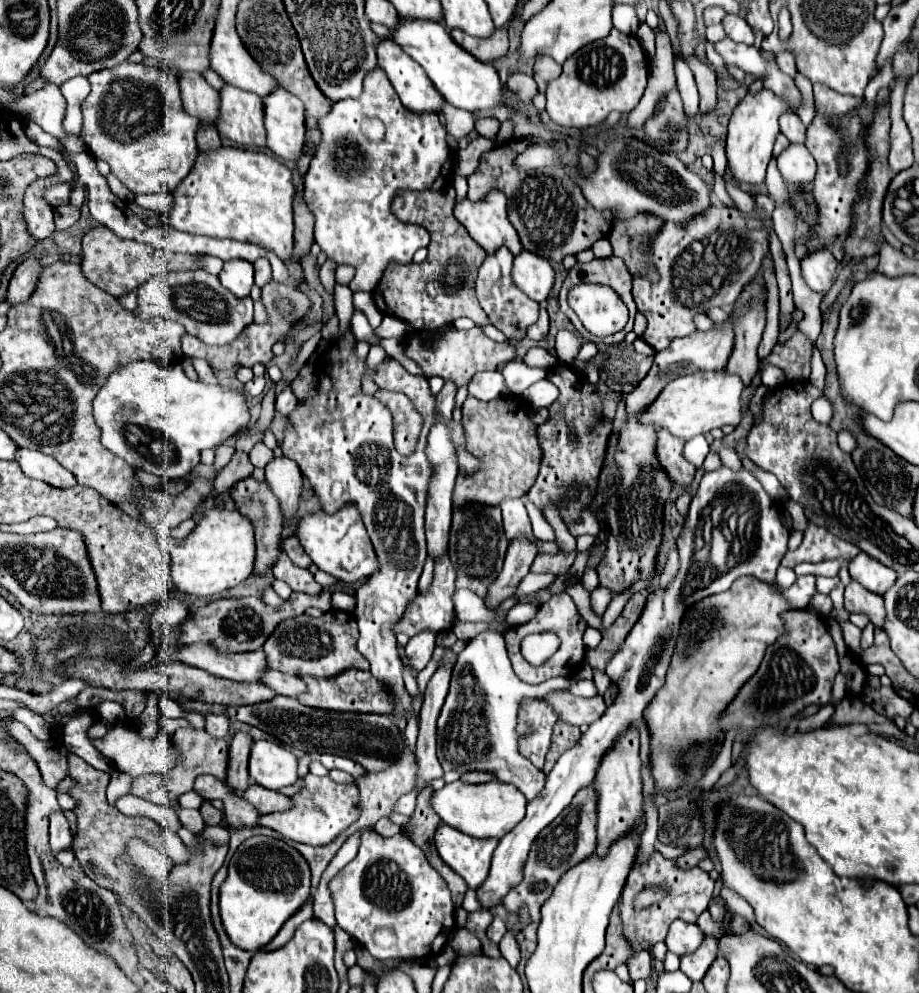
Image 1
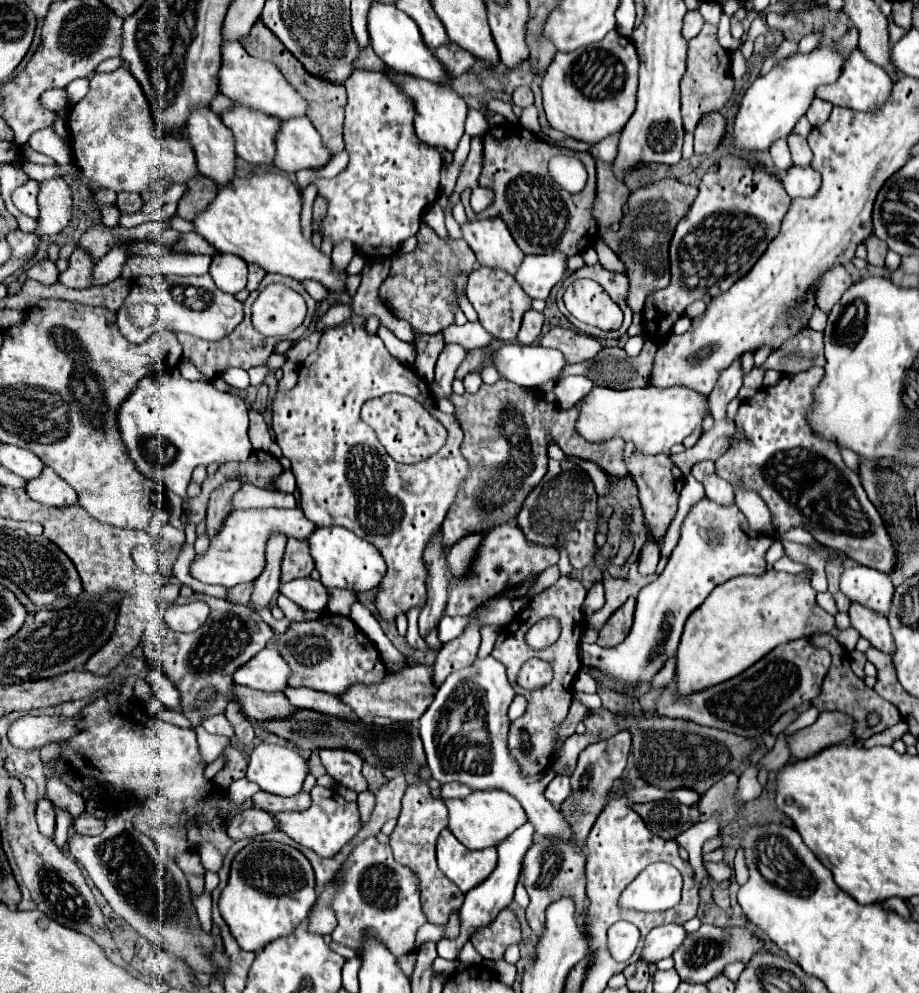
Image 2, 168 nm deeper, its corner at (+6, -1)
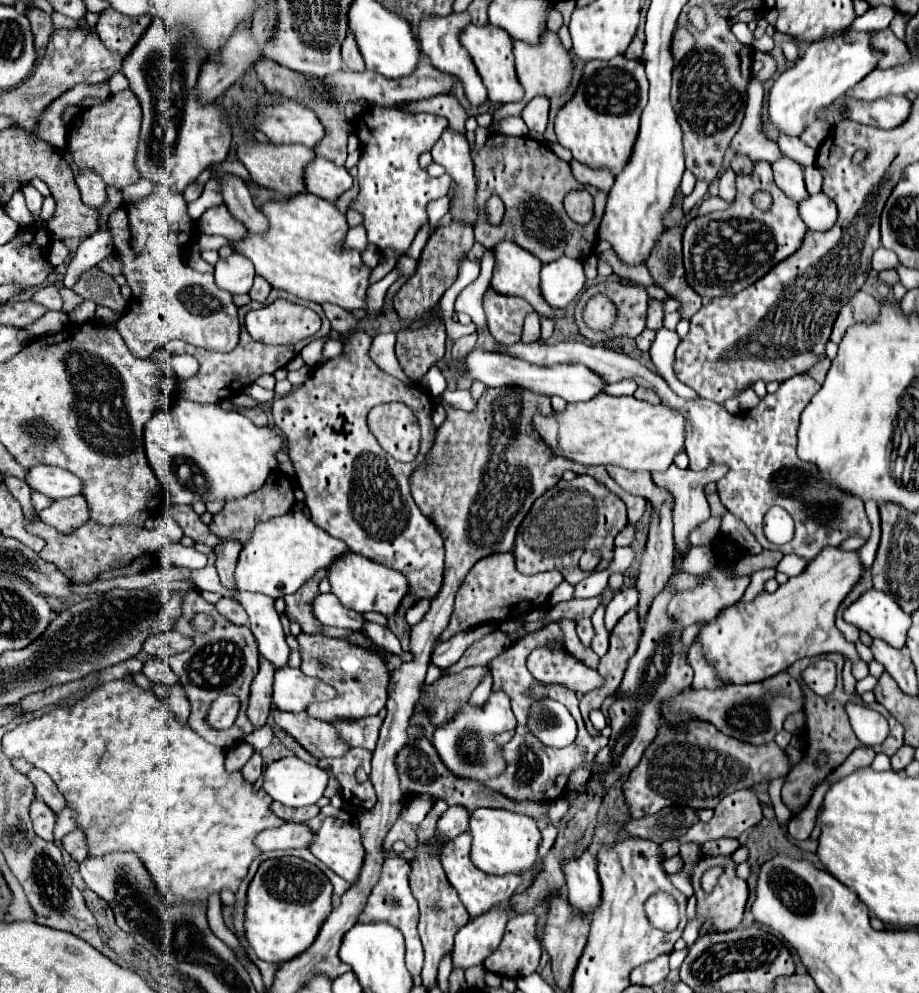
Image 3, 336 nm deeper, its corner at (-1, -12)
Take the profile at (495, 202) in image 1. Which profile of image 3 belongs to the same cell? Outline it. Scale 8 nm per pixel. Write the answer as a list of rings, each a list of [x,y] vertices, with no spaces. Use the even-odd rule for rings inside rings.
[[[503,240],[493,248],[495,270],[491,286],[499,294],[525,298],[537,314],[557,318],[563,312],[549,308],[539,290],[539,270],[541,262],[521,246],[511,240]]]

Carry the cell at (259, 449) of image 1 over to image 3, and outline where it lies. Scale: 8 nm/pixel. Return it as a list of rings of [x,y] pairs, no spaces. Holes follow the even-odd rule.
[[[275,470],[267,478],[267,482],[259,490],[255,490],[255,494],[247,494],[243,498],[229,500],[223,506],[223,510],[213,516],[213,520],[209,524],[209,530],[213,534],[217,534],[217,538],[221,538],[221,540],[237,538],[241,544],[245,544],[259,520],[269,520],[269,518],[287,514],[293,508],[293,502],[295,502],[295,498],[293,498],[293,486],[291,486],[289,478],[281,470]]]

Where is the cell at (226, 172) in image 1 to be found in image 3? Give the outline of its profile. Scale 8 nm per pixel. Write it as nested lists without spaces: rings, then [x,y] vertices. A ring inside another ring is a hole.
[[[303,192],[289,196],[287,200],[269,200],[259,210],[271,224],[267,232],[247,232],[245,238],[231,242],[231,248],[237,254],[243,254],[253,262],[259,276],[263,276],[273,288],[287,290],[317,304],[331,302],[345,310],[365,306],[371,270],[361,262],[359,252],[343,248],[343,238],[349,226],[333,202]]]

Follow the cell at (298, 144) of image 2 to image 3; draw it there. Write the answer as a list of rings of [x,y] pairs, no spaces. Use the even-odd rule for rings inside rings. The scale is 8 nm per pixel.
[[[315,154],[303,172],[305,188],[311,194],[317,194],[319,198],[327,198],[331,202],[335,202],[335,198],[339,198],[339,194],[349,190],[353,184],[351,174],[343,166],[329,162],[321,154]]]

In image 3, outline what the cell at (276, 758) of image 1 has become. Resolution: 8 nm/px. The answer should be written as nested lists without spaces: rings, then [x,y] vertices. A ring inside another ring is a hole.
[[[297,756],[271,762],[263,770],[263,790],[277,802],[299,808],[315,804],[327,786],[327,772]]]

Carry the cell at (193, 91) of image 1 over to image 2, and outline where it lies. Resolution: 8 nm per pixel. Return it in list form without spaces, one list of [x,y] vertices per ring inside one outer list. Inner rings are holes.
[[[192,109],[188,121],[188,139],[192,143],[196,163],[202,175],[212,179],[216,185],[226,187],[236,177],[236,151],[234,151],[234,135],[224,127],[220,117],[212,109]]]

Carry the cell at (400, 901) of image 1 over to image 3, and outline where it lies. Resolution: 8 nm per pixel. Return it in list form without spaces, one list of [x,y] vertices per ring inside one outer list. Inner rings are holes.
[[[387,856],[381,868],[381,878],[379,882],[373,886],[367,904],[359,916],[357,922],[387,922],[395,928],[399,928],[405,936],[405,946],[407,946],[407,970],[413,976],[421,974],[421,966],[423,966],[423,946],[417,934],[417,922],[419,922],[419,906],[415,902],[415,896],[411,894],[409,882],[407,882],[407,872],[409,872],[409,862],[399,858],[399,856]]]

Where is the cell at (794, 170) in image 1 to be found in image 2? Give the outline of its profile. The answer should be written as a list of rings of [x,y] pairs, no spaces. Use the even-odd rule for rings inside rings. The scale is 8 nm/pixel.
[[[792,167],[792,171],[788,171],[788,175],[782,175],[782,183],[786,193],[792,199],[798,197],[812,197],[816,195],[816,191],[820,189],[820,175],[812,169],[812,167]]]

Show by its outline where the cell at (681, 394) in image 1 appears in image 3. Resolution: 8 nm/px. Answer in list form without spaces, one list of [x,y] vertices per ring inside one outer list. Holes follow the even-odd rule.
[[[597,394],[587,402],[567,404],[565,412],[535,416],[533,428],[555,454],[585,466],[617,464],[627,470],[663,472],[685,450],[685,416],[671,410],[671,406],[649,404],[633,396]]]

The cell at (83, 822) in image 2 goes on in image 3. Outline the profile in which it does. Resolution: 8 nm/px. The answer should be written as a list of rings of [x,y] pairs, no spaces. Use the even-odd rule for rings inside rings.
[[[73,830],[67,836],[63,836],[63,848],[77,860],[81,862],[83,858],[87,858],[87,836],[81,830]]]

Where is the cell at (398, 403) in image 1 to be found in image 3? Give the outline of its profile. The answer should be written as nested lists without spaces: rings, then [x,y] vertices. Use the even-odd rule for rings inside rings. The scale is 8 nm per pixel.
[[[399,402],[379,404],[367,416],[367,426],[381,448],[399,462],[413,462],[421,446],[421,430],[415,412]]]

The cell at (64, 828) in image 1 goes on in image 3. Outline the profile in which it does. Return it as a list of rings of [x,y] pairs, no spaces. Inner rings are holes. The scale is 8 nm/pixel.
[[[35,800],[31,804],[31,818],[33,818],[33,828],[37,836],[41,836],[43,840],[53,840],[53,828],[55,828],[57,816],[51,812],[51,808],[45,802]]]

